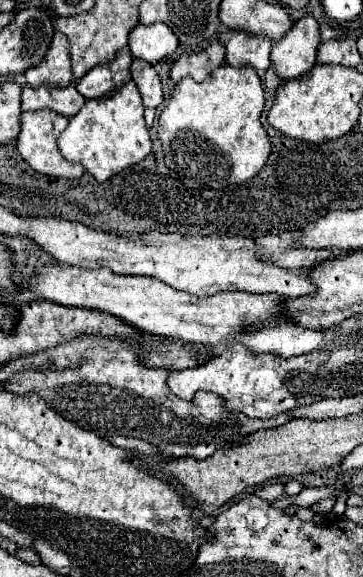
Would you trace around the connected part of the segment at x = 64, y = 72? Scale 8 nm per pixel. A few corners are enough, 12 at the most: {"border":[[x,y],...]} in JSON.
{"border":[[55,32],[47,56],[25,72],[27,84],[65,88],[73,82],[67,36]]}

